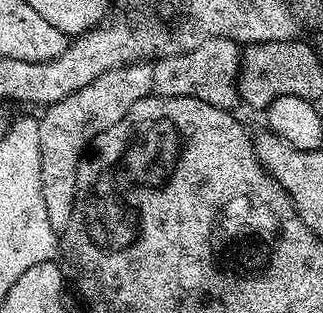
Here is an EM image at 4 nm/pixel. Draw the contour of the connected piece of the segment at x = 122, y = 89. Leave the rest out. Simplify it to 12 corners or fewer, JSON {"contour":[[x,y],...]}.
{"contour":[[147,63],[101,73],[39,119],[41,197],[57,233],[97,136],[152,94]]}

